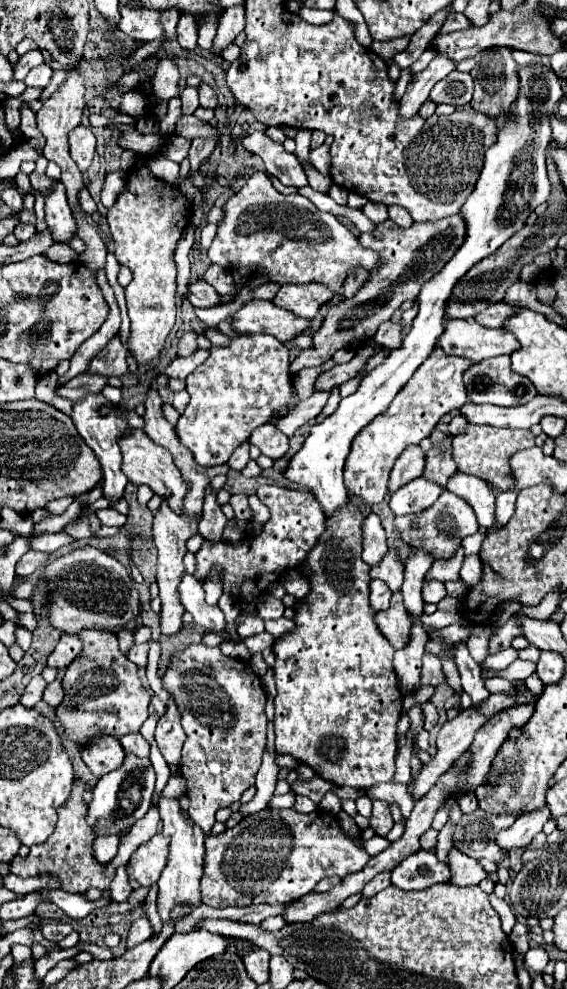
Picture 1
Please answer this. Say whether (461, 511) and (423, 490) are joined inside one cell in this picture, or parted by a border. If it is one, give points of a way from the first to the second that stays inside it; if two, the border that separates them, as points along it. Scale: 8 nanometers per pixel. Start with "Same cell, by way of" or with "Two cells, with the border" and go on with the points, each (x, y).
Two cells, with the border (396, 516), (404, 516), (419, 513), (424, 511), (424, 509), (429, 509), (438, 500), (438, 497), (440, 497), (440, 495), (445, 490)

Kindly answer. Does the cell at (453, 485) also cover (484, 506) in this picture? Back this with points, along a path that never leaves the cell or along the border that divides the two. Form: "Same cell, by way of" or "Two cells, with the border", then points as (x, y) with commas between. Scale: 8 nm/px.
Same cell, by way of (471, 494)

